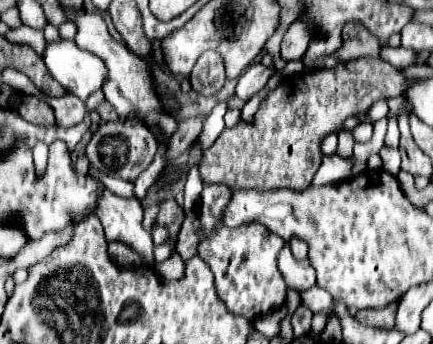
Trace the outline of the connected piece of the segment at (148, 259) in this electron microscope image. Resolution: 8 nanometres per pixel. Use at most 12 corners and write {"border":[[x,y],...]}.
{"border":[[103,191],[95,215],[107,241],[153,265],[153,239],[139,199]]}

